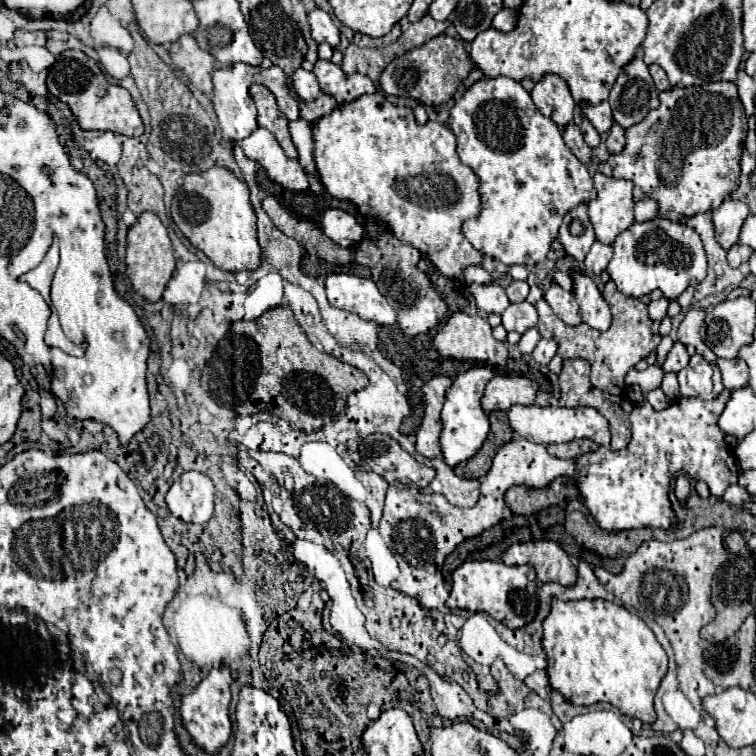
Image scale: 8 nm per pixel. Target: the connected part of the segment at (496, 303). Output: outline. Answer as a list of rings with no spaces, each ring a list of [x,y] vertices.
[[[496,282],[494,284],[486,284],[486,286],[470,284],[468,290],[476,298],[478,308],[484,310],[486,314],[492,314],[492,312],[494,314],[502,314],[510,306],[510,300],[508,300],[504,288],[498,286]]]

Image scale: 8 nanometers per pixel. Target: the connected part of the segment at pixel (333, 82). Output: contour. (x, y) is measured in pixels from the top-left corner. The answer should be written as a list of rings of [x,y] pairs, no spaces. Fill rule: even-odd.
[[[318,60],[312,70],[320,82],[324,94],[336,98],[338,104],[352,102],[362,94],[376,92],[374,82],[364,74],[346,74],[340,66],[332,64],[330,60]]]

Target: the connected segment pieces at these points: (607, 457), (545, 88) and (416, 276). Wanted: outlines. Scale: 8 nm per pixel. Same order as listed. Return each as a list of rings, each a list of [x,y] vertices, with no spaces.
[[[724,390],[716,400],[696,400],[696,398],[680,398],[678,402],[670,404],[666,410],[656,412],[648,402],[636,404],[630,422],[632,422],[632,440],[624,450],[612,452],[610,448],[598,448],[596,452],[588,452],[576,458],[576,484],[578,492],[582,496],[584,506],[596,520],[596,524],[602,530],[628,530],[628,528],[672,528],[678,524],[674,518],[672,504],[668,500],[670,480],[676,474],[686,474],[692,480],[704,480],[710,488],[711,495],[722,497],[730,484],[738,482],[738,464],[732,456],[730,448],[724,444],[724,432],[718,428],[720,412],[724,410],[724,404],[728,400],[730,392]]]
[[[556,74],[542,76],[542,80],[538,80],[534,84],[530,96],[532,96],[532,102],[536,104],[536,108],[544,116],[548,116],[552,122],[556,122],[558,128],[564,128],[566,124],[570,124],[574,120],[576,102],[574,102],[564,78],[556,76]]]
[[[392,232],[382,234],[378,242],[370,242],[364,238],[356,246],[356,262],[372,270],[372,280],[376,280],[376,286],[380,288],[382,296],[396,310],[398,326],[406,336],[416,336],[432,330],[436,324],[442,322],[442,318],[448,312],[446,302],[432,288],[428,276],[422,270],[418,270],[416,266],[418,260],[420,260],[420,252],[410,244],[404,244],[404,240],[398,240],[396,236],[392,236]]]

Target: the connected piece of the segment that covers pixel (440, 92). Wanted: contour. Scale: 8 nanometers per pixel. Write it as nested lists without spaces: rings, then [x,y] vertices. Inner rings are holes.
[[[440,34],[432,40],[428,40],[426,44],[394,58],[382,72],[380,86],[382,86],[384,94],[406,96],[406,98],[418,100],[420,104],[426,104],[426,106],[440,106],[454,96],[458,84],[470,74],[472,68],[474,68],[474,62],[466,52],[464,42],[456,40],[452,36]]]

